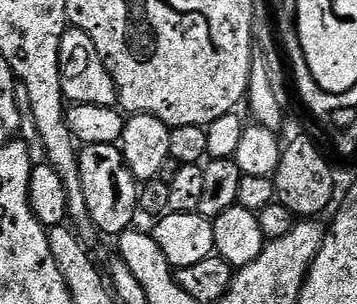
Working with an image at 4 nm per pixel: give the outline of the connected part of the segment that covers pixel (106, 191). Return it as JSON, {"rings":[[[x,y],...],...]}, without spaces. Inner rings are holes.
{"rings":[[[114,144],[82,145],[79,149],[79,173],[85,206],[89,206],[92,225],[111,238],[117,238],[128,231],[134,225],[131,223],[134,222],[135,211],[139,208],[140,185],[123,161],[122,151]]]}

